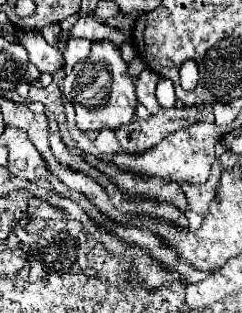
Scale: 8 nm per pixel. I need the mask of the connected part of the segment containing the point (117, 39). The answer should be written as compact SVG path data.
M79 17L79 21L75 23L75 27L71 29L69 35L73 35L73 33L75 33L75 37L85 37L85 39L107 39L107 41L113 41L115 45L121 45L127 39L123 33L119 33L111 27L105 27L95 19L85 19L85 17Z

